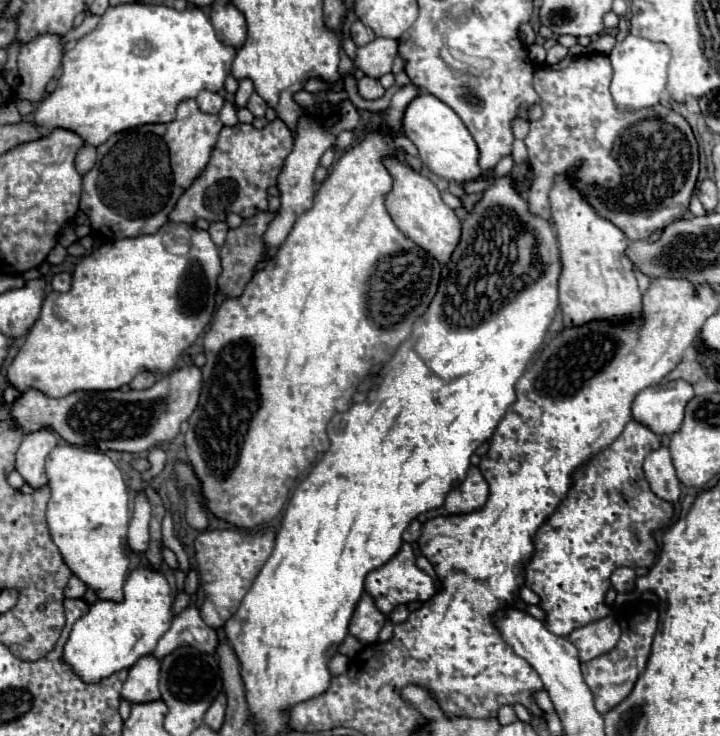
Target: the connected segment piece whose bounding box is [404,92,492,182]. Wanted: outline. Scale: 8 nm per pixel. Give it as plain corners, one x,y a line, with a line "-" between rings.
422,92
408,104
404,112
404,134
416,144
422,162
440,178
466,182
492,176
492,172
482,172
478,164
478,146
470,136
468,128
464,126
464,122
458,118
458,114
428,92

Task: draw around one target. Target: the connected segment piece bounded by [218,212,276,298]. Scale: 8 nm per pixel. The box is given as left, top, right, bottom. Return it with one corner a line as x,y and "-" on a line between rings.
260,212
252,218
246,218
242,220
242,224
234,230
228,232
226,236
226,242
222,244
220,248
220,258
222,258
222,272
218,276
218,290
228,296
228,298
238,298
244,290
244,286
248,284
248,280
254,276
254,268
256,264
264,258
264,242
262,242
262,236
270,224
270,220
274,218
276,214
270,214
270,212

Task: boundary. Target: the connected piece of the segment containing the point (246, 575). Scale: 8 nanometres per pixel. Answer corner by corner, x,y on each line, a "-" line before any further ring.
264,528
258,532
238,532
238,530
210,530
198,534
198,572
204,590
204,604
200,608
202,618
208,626
220,630
238,610
250,584
262,570
264,562
274,550
274,528

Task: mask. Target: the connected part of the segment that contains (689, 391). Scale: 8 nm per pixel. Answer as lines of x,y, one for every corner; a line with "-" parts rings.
674,380
642,390
632,404
632,420
644,424
654,434
674,434
682,426
688,400
694,396
692,384

